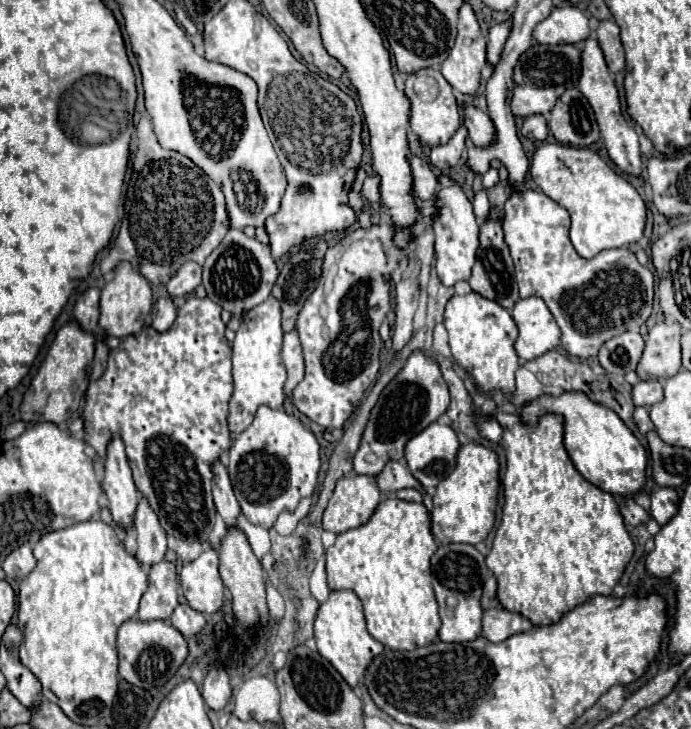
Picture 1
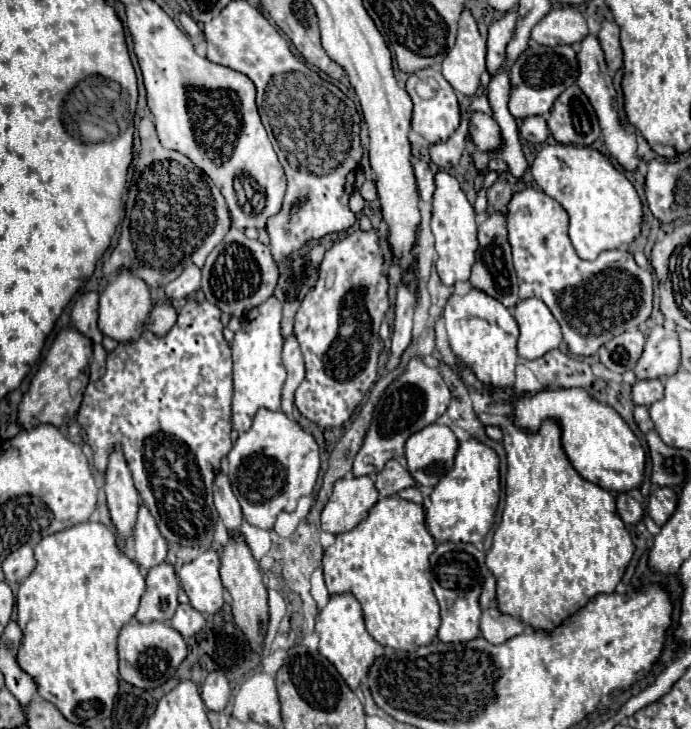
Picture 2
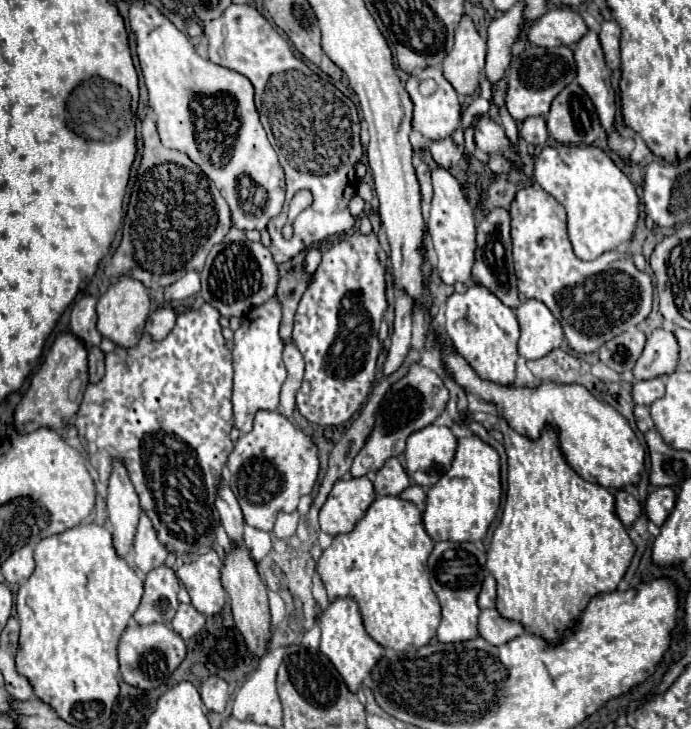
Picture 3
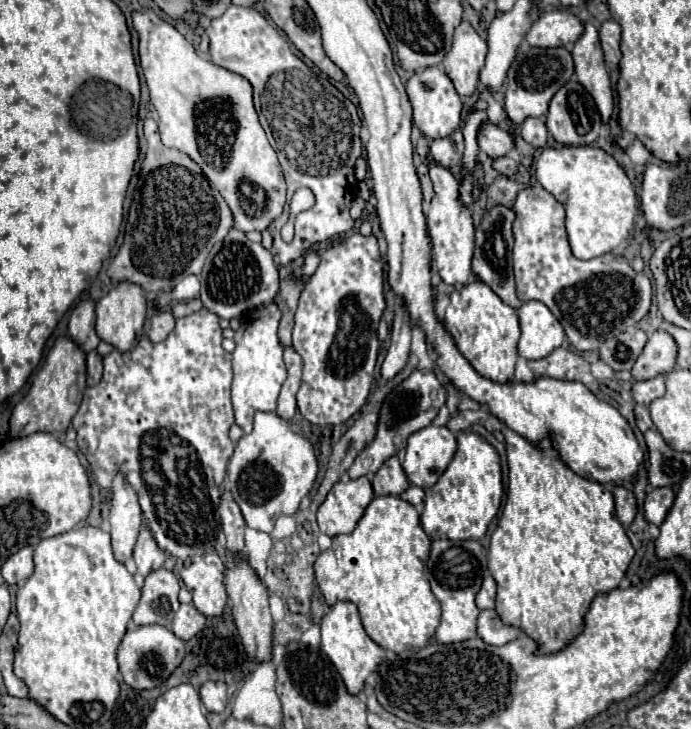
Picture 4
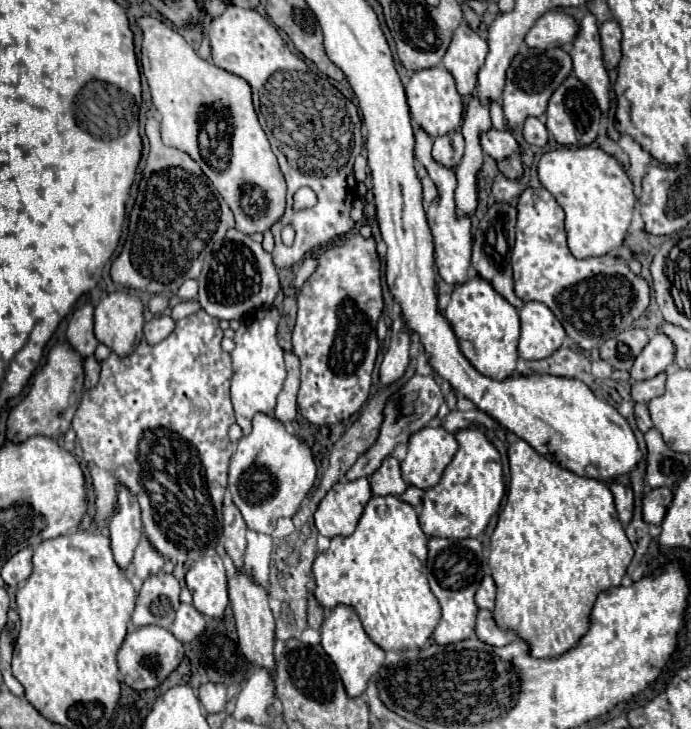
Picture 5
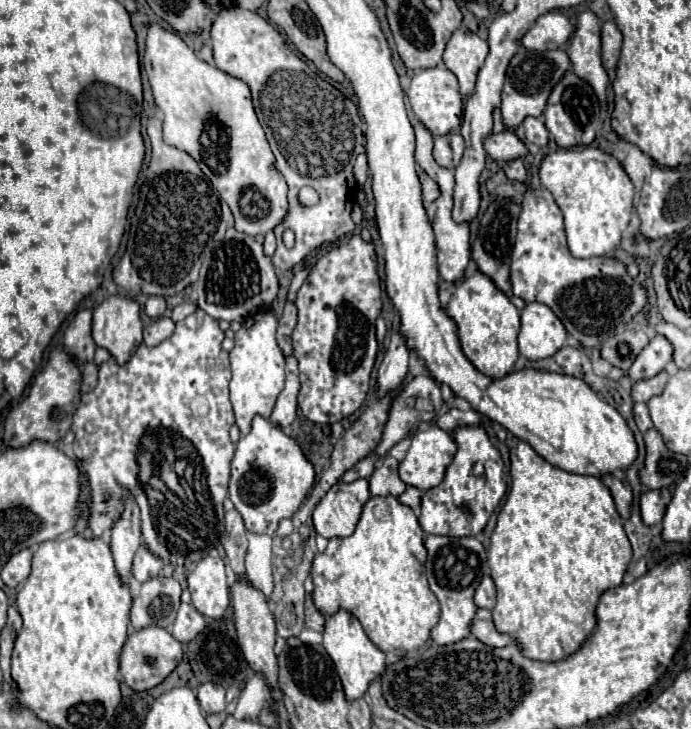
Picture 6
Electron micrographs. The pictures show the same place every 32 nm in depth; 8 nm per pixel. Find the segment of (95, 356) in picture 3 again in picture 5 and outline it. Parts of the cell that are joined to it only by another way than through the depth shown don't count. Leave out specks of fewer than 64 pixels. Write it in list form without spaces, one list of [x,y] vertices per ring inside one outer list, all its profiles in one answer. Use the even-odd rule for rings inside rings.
[[[94,354],[90,358],[86,358],[84,362],[84,372],[86,372],[86,380],[84,380],[84,388],[90,390],[98,384],[100,378],[100,362],[94,358]]]

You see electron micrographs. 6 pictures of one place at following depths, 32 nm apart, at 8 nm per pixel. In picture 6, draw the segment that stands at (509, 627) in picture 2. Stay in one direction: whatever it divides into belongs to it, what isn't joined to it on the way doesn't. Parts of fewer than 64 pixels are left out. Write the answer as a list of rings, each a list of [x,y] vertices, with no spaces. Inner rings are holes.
[[[490,610],[476,612],[474,624],[472,624],[472,634],[486,646],[494,646],[494,648],[502,648],[502,646],[508,646],[514,642],[514,638],[510,638],[510,634],[502,634],[496,630]]]

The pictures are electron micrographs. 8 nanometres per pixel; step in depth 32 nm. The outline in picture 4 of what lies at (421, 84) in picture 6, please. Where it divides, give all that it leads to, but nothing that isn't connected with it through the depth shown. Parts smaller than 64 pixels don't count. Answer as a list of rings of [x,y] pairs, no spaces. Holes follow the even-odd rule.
[[[430,66],[424,70],[416,70],[411,77],[406,82],[406,92],[408,92],[412,108],[414,108],[414,126],[428,140],[444,138],[444,136],[450,136],[454,130],[458,130],[462,126],[462,102],[460,102],[460,96],[456,92],[454,84],[450,82],[446,72],[442,70],[442,66]],[[426,82],[432,84],[430,90],[424,88]]]

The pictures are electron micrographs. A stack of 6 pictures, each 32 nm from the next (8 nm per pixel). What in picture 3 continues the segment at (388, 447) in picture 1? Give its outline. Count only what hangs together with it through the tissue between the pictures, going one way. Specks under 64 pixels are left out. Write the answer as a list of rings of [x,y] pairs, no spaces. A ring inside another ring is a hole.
[[[412,362],[408,374],[404,378],[400,378],[398,382],[394,382],[390,386],[390,390],[384,394],[384,398],[376,410],[374,430],[370,432],[366,446],[362,446],[362,450],[356,454],[350,474],[354,478],[374,474],[384,466],[384,462],[388,458],[398,458],[400,454],[404,454],[404,446],[406,446],[408,436],[412,432],[422,430],[428,424],[432,424],[438,418],[438,414],[444,412],[448,398],[450,396],[448,396],[448,390],[446,390],[442,378],[434,370],[424,368],[418,362]]]

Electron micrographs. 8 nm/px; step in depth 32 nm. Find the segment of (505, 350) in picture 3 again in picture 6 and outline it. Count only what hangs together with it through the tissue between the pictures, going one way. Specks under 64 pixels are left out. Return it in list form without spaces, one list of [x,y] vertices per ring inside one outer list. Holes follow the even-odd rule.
[[[476,270],[472,276],[460,282],[446,306],[446,314],[456,322],[462,352],[478,372],[498,380],[514,370],[518,358],[516,338],[520,330],[520,314],[490,278]]]

